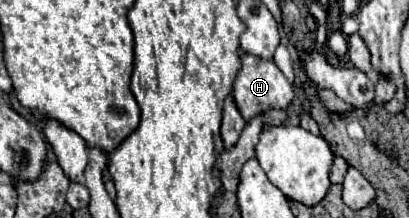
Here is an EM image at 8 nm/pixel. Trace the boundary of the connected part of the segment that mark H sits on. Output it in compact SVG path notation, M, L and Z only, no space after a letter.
M242 55L242 69L234 81L234 103L244 117L244 121L250 121L258 113L270 111L270 109L286 109L294 97L290 81L284 77L284 73L276 67L272 59L264 61L254 55Z

